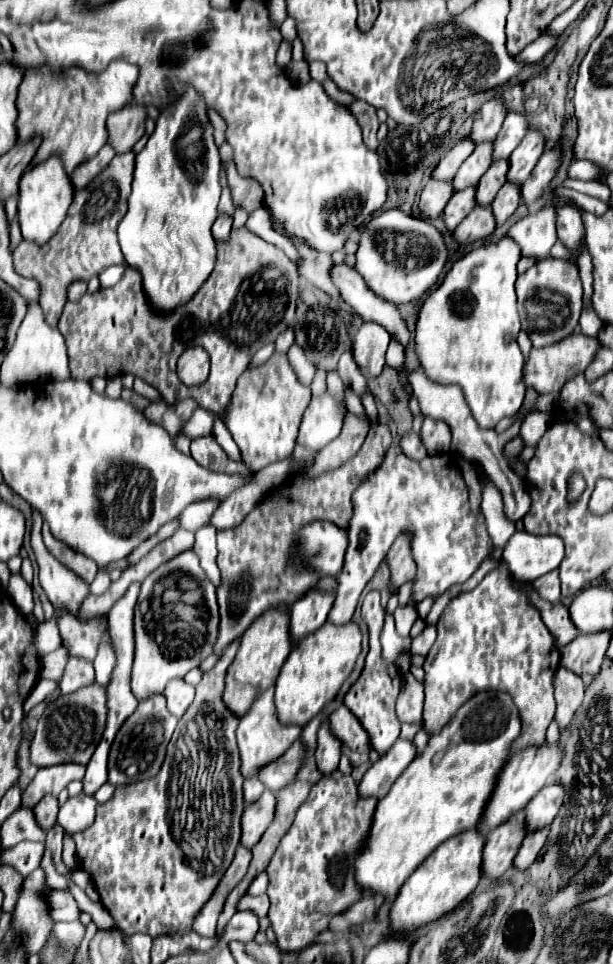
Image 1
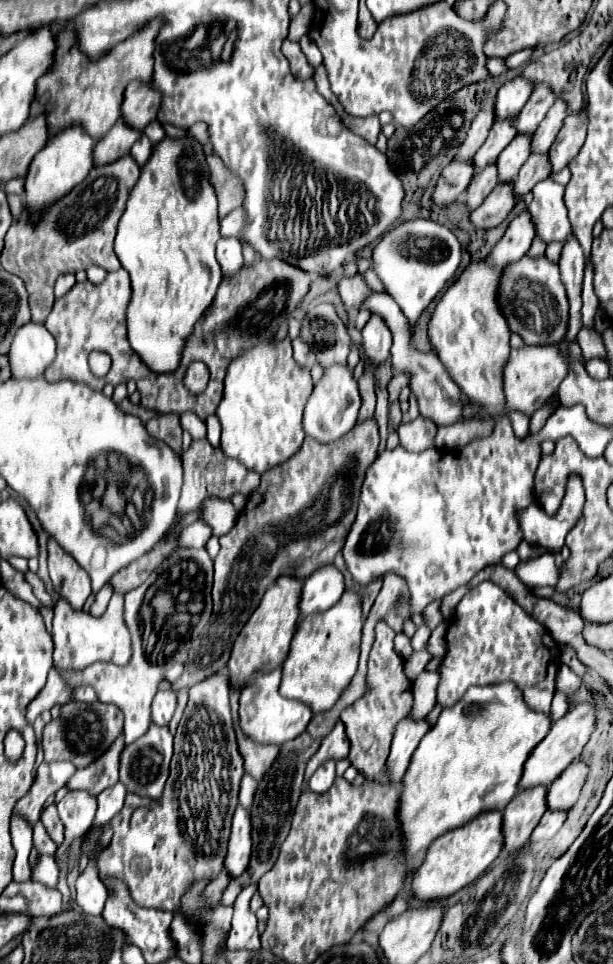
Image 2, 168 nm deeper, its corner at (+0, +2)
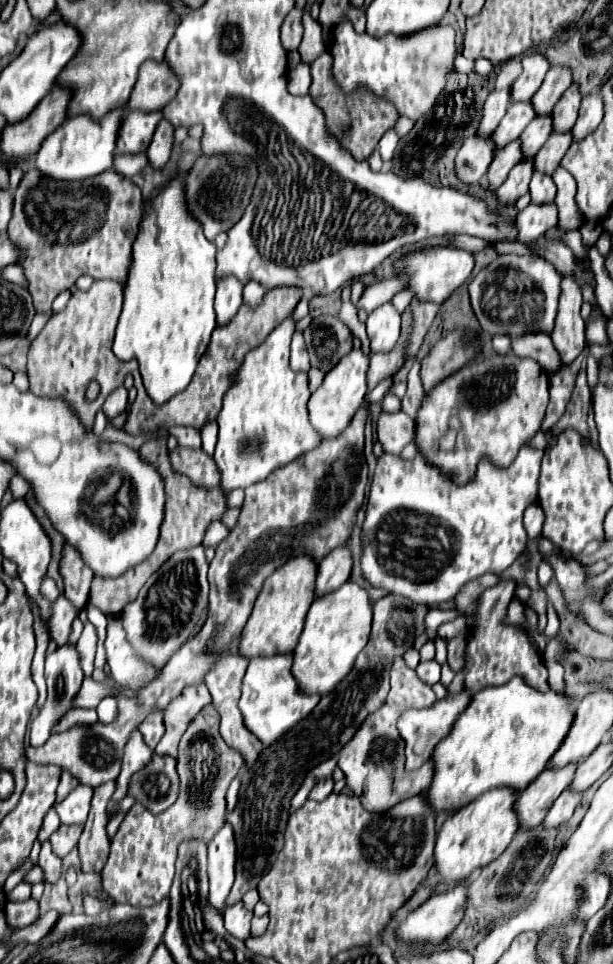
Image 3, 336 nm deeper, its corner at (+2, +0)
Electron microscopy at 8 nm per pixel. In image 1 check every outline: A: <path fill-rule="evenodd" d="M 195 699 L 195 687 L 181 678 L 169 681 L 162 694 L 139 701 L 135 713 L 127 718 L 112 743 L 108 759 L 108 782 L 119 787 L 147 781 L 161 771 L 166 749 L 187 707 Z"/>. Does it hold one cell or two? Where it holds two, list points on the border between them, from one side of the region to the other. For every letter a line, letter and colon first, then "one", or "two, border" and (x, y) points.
A: two, border (162, 694), (166, 709), (178, 718)

